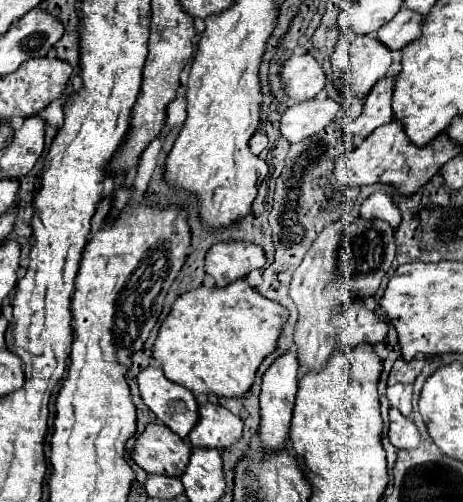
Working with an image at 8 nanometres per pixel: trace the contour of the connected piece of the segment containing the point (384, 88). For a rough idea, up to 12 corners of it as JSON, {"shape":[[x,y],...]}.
{"shape":[[393,76],[375,84],[361,116],[343,128],[351,138],[369,136],[393,120]]}

